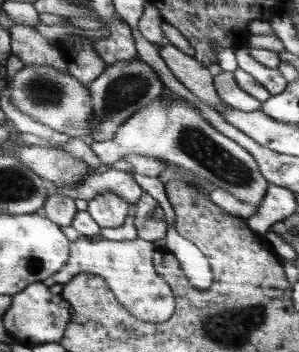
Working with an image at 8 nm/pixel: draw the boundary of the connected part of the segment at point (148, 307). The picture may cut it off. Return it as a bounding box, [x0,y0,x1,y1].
[43,236,175,322]

